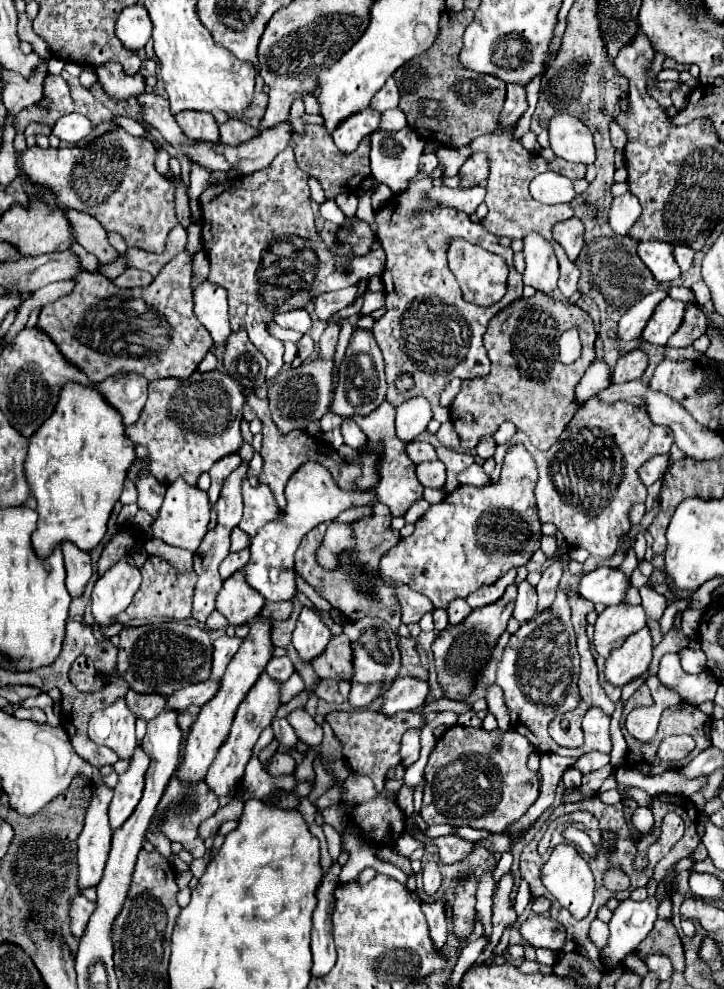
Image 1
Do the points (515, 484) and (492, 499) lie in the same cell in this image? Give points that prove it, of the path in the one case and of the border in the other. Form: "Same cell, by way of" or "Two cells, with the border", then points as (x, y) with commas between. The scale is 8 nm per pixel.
Same cell, by way of (504, 492)

